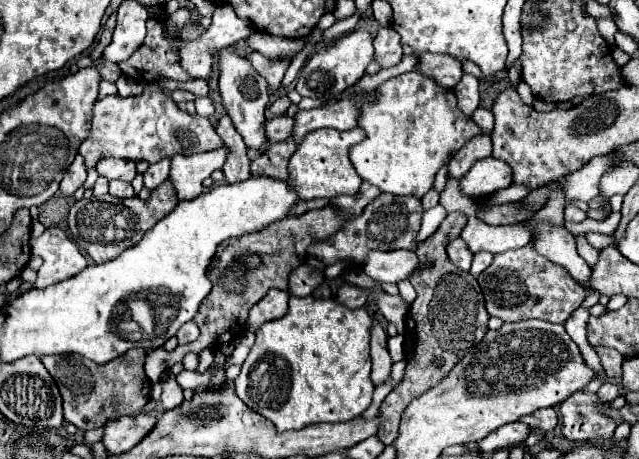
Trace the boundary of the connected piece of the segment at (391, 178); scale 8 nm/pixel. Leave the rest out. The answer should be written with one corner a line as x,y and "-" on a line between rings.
419,72
391,78
381,84
377,92
379,100
375,100
359,120
367,138
351,148
351,162
357,174
381,192
423,198
431,190
435,174
449,154
481,134
481,128
471,118
467,120
457,108
453,90
439,88
435,80
419,76

